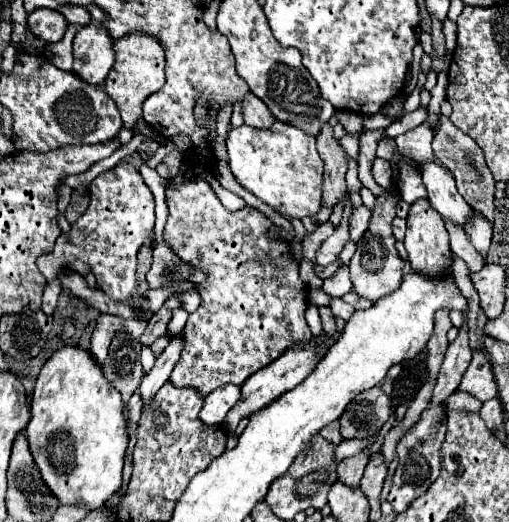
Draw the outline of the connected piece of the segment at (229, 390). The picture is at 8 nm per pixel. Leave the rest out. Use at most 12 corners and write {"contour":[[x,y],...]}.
{"contour":[[225,384],[205,398],[203,422],[221,424],[241,400],[241,386]]}

